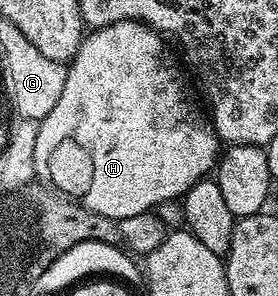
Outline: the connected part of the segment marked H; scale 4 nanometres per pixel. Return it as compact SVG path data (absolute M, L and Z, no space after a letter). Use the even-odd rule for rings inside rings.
M122 20L113 22L104 28L88 31L81 40L74 59L67 64L65 90L61 90L61 98L57 98L57 106L53 106L53 110L49 110L46 118L38 121L37 124L39 133L37 134L37 146L34 149L35 176L81 206L97 214L105 214L110 220L116 222L142 212L152 211L161 202L179 200L198 180L212 175L221 155L221 141L219 135L215 133L215 125L209 122L204 113L202 116L195 109L193 101L187 100L187 84L183 81L183 76L179 73L174 58L163 56L163 43L165 40L160 33L139 20Z

